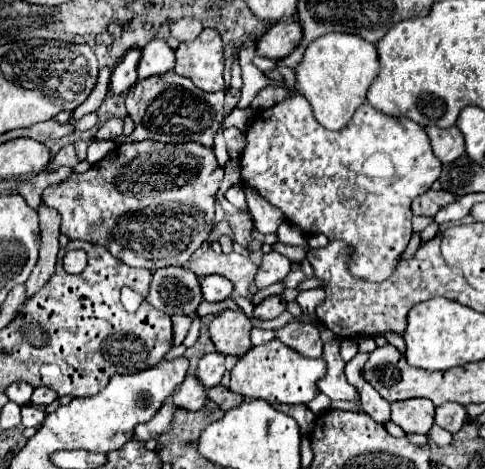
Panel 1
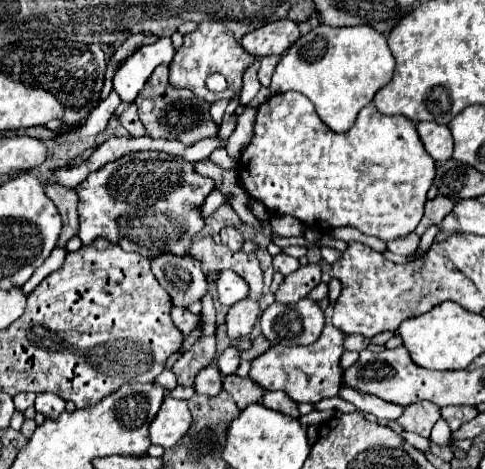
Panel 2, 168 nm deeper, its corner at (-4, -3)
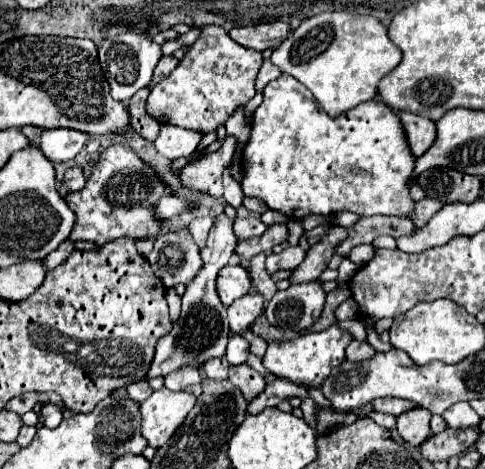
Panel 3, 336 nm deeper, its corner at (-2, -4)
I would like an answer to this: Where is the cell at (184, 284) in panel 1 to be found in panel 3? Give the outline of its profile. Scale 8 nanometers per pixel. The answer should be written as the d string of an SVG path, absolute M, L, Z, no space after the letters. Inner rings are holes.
M187 228L159 234L147 260L155 276L163 280L167 288L173 288L179 282L187 284L203 266L199 248L191 240Z

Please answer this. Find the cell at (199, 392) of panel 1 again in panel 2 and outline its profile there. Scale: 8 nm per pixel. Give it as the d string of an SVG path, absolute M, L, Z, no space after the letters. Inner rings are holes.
M209 365L209 367L205 367L205 369L201 369L197 373L193 387L195 387L195 391L199 395L213 397L213 395L217 395L221 391L221 381L223 381L223 377L221 377L217 365Z

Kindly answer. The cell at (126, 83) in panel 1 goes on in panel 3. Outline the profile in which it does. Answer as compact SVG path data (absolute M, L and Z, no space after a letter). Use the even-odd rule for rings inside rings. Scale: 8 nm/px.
M69 128L43 130L41 148L43 148L43 154L51 162L67 162L79 154L79 150L85 146L87 138L89 138L89 134L69 130Z

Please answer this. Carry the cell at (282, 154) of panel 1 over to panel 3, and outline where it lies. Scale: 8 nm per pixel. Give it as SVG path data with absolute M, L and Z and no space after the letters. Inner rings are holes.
M281 74L265 86L263 102L253 114L251 138L243 148L241 188L245 196L265 200L271 210L279 210L293 220L301 220L309 214L329 216L343 210L357 212L359 216L409 216L413 200L407 180L413 176L415 156L409 152L399 116L381 100L367 100L351 112L345 112L345 116L331 118L319 108L315 98L305 92L309 90L289 74Z

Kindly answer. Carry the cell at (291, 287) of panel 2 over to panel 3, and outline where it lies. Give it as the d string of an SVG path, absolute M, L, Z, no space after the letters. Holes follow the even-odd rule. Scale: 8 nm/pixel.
M331 226L329 232L315 246L309 248L307 258L291 274L291 282L293 284L301 284L301 282L319 280L319 274L327 268L329 260L335 254L335 248L345 238L347 238L347 228L343 228L343 226Z

